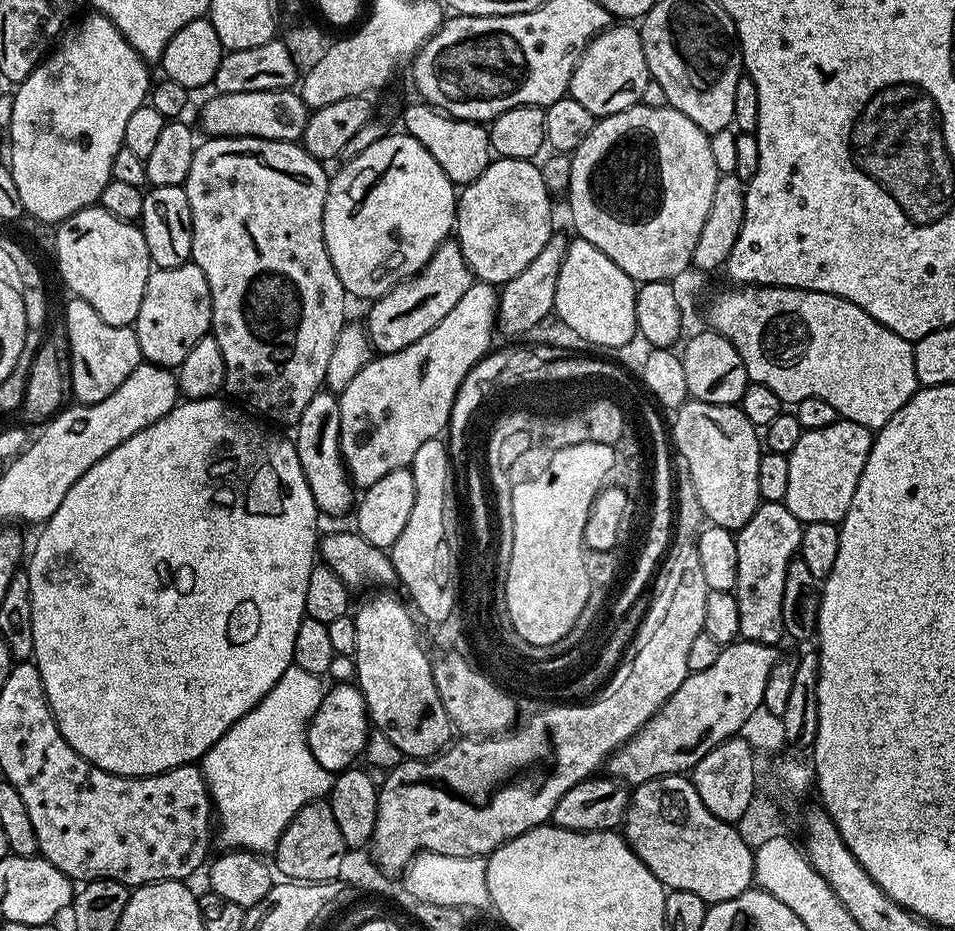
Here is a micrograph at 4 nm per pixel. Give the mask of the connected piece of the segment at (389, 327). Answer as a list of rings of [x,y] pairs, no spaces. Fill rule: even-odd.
[[[449,238],[438,245],[430,262],[418,274],[404,280],[391,288],[384,296],[371,301],[368,312],[368,343],[377,353],[397,352],[422,338],[422,334],[430,334],[455,304],[462,299],[462,294],[470,290],[474,277],[460,245],[455,239]],[[377,348],[377,349],[376,349]]]

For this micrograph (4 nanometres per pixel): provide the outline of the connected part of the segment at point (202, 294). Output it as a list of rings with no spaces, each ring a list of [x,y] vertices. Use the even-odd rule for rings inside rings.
[[[186,263],[173,268],[156,268],[148,275],[146,294],[142,298],[142,310],[138,310],[138,318],[134,325],[140,355],[147,363],[157,364],[163,368],[179,369],[180,363],[194,350],[200,339],[209,335],[212,327],[212,299],[210,286],[206,282],[206,274],[198,270],[194,263]]]

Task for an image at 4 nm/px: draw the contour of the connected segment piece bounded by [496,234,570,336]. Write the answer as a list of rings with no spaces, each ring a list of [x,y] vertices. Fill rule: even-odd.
[[[552,235],[546,246],[542,246],[542,250],[535,256],[534,262],[530,262],[530,266],[526,266],[522,274],[510,278],[510,282],[502,285],[496,302],[496,323],[501,333],[520,336],[523,332],[538,327],[548,315],[550,317],[553,315],[558,290],[558,274],[562,270],[562,262],[566,258],[569,243],[569,237]]]

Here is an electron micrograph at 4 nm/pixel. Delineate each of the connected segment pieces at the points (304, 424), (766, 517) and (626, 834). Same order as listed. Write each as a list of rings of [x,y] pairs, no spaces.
[[[331,390],[316,392],[295,422],[294,431],[298,462],[302,462],[302,474],[306,474],[306,486],[310,486],[310,494],[314,494],[317,509],[328,516],[351,513],[354,508],[354,485],[340,449],[340,401],[337,393]]]
[[[782,502],[761,503],[746,527],[735,533],[738,546],[738,578],[736,601],[738,602],[738,626],[740,636],[750,642],[779,645],[786,633],[782,626],[782,586],[786,586],[786,570],[800,551],[802,525]]]
[[[687,775],[659,776],[650,782],[642,782],[631,789],[628,802],[628,813],[624,815],[622,835],[628,845],[646,862],[646,866],[668,890],[690,890],[690,894],[698,894],[705,904],[711,906],[718,902],[726,902],[730,898],[738,898],[738,894],[753,887],[754,874],[753,845],[744,841],[736,824],[728,824],[722,818],[714,818],[710,810],[706,810],[702,798],[698,798],[698,790]]]

